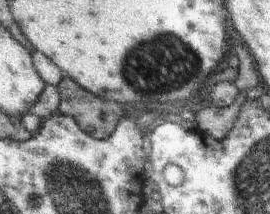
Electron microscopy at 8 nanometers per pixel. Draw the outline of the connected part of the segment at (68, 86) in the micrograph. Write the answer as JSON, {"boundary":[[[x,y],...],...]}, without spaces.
{"boundary":[[[64,76],[56,87],[60,95],[57,114],[71,116],[94,138],[110,136],[124,115],[123,105],[92,94],[69,76]]]}

